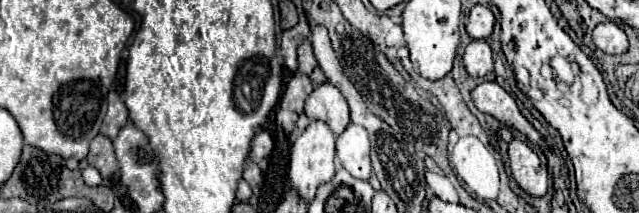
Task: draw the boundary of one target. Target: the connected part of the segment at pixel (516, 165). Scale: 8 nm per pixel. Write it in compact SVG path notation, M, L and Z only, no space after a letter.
M512 139L508 145L508 157L510 157L512 177L520 187L532 197L546 195L548 175L542 169L538 155L524 141Z

